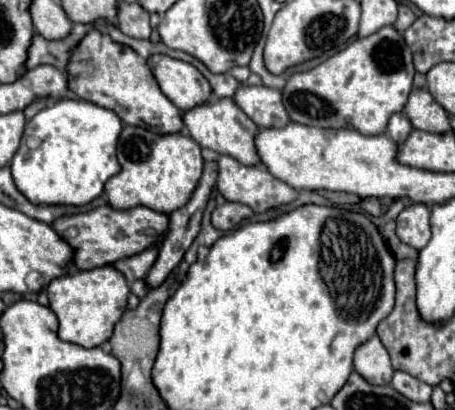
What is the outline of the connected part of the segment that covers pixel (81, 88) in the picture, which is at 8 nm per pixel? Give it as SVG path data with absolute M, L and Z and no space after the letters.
M91 29L79 45L71 49L67 63L67 89L79 99L115 111L125 125L147 127L155 133L179 133L183 129L181 111L161 93L147 61L131 47L115 43L99 29Z

